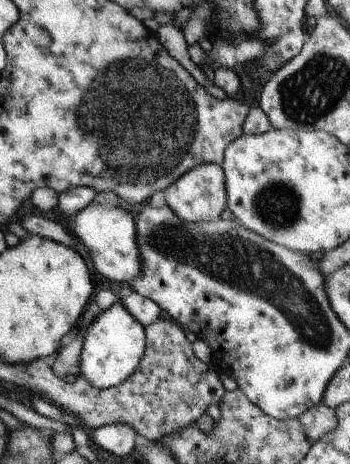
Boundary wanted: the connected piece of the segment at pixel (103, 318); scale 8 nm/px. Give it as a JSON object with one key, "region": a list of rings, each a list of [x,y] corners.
{"region":[[[121,301],[98,315],[90,325],[82,328],[82,332],[84,340],[80,353],[79,375],[94,388],[102,390],[125,382],[145,357],[145,327],[121,305]]]}

